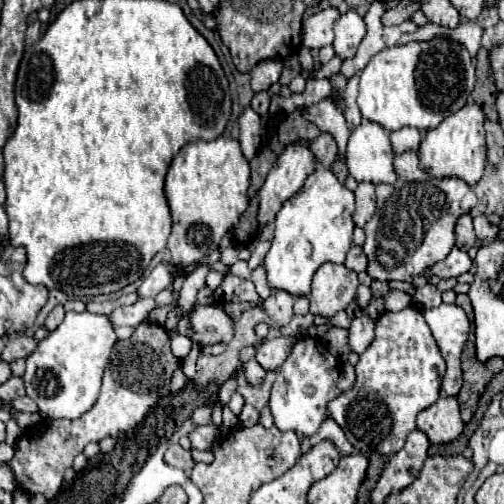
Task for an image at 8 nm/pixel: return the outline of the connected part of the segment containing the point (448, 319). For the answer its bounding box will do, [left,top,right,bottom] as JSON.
[424,303,470,397]

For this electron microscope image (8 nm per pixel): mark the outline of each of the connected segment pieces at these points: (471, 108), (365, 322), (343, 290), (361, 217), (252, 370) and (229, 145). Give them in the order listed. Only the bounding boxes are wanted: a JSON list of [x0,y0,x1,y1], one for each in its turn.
[[418,103,486,185],[350,317,374,353],[310,263,358,317],[352,183,376,227],[245,358,266,387],[164,137,250,267]]

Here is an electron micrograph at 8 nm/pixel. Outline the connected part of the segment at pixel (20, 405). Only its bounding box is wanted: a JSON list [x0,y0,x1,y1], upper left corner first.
[12,397,38,413]

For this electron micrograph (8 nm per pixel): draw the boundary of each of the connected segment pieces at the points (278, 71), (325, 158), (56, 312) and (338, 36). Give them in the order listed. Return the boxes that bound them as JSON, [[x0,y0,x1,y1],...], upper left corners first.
[[250,59,284,93],[310,133,338,167],[44,305,64,331],[332,9,366,59]]

